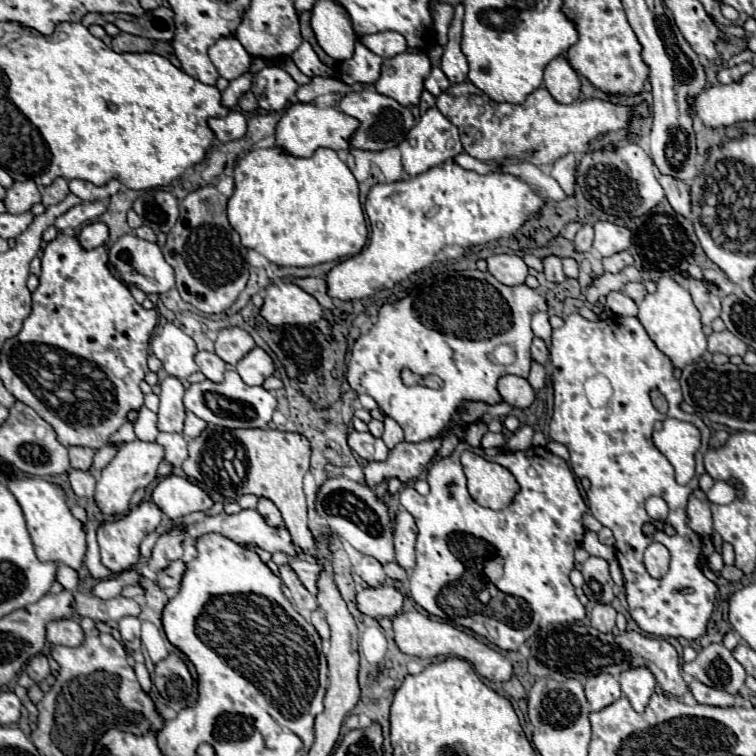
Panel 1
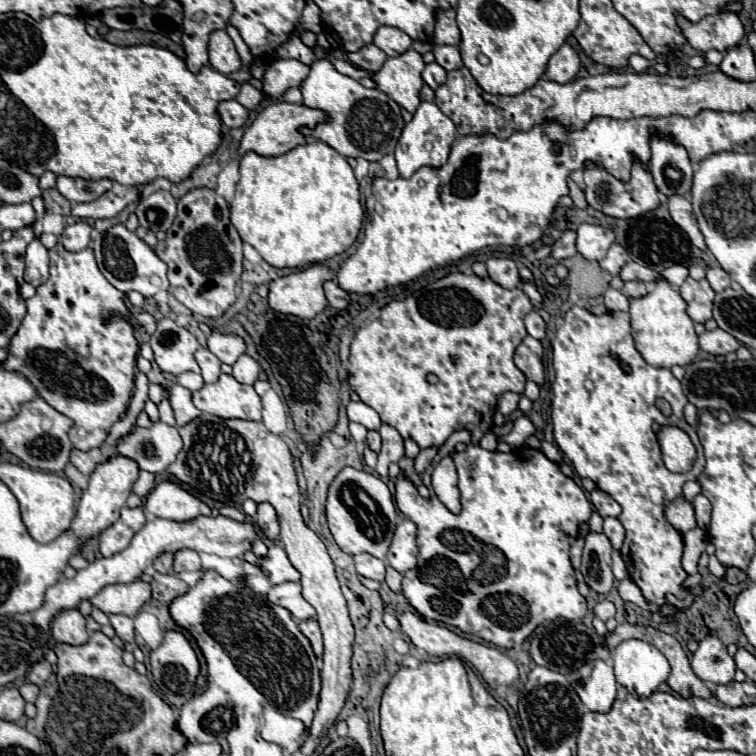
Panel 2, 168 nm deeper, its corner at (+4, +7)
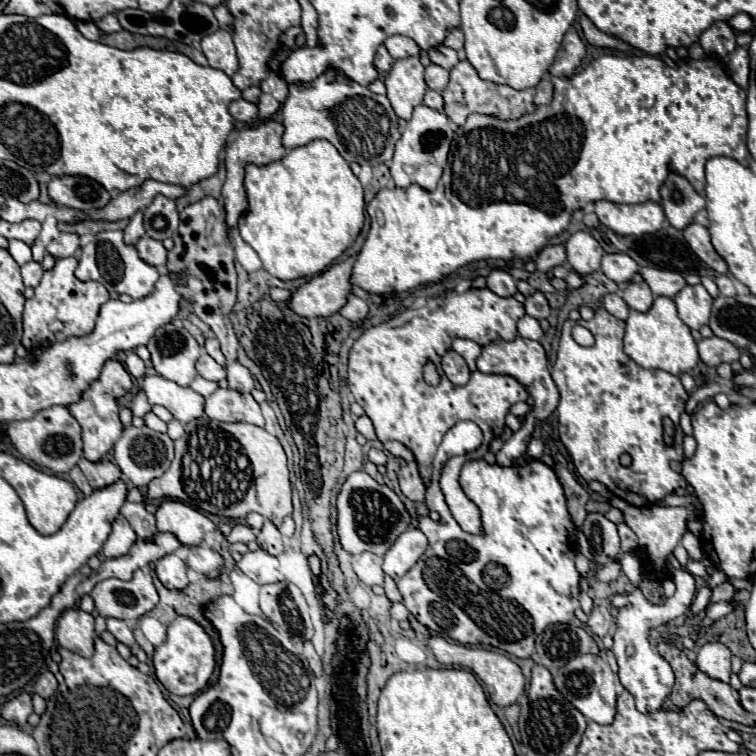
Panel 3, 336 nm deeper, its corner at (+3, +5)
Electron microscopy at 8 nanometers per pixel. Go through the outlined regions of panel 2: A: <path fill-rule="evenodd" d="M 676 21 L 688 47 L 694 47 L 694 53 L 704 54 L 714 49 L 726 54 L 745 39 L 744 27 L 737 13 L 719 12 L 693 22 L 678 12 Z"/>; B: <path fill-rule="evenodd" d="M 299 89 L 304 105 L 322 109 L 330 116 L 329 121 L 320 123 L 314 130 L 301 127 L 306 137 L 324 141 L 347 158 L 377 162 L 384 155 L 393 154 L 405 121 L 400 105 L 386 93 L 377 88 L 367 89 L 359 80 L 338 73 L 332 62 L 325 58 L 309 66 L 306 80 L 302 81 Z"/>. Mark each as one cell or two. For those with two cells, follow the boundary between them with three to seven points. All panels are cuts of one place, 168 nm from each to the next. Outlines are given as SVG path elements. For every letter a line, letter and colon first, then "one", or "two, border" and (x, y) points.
A: one
B: one

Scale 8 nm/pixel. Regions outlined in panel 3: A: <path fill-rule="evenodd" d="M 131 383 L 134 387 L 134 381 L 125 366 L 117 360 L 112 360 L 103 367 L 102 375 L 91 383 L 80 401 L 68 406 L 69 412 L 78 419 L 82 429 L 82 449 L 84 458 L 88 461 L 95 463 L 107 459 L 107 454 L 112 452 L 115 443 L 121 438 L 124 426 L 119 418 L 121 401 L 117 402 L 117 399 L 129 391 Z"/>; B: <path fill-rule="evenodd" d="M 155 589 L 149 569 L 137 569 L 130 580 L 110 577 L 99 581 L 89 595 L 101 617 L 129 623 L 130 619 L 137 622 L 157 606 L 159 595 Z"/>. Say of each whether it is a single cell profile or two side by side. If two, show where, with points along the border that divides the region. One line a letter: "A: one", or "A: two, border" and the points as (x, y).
A: one
B: one

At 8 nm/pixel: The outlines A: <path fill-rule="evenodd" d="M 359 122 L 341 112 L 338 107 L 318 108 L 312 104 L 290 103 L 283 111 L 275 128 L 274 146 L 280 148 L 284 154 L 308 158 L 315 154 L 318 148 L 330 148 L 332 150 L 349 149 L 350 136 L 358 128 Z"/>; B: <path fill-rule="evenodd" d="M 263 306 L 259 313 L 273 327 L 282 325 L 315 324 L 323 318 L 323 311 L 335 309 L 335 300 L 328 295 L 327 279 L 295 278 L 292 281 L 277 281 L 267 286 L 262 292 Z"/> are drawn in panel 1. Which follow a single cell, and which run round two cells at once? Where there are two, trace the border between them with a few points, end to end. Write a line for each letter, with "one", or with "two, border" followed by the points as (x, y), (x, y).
A: one
B: two, border (291, 281), (305, 289), (324, 309)

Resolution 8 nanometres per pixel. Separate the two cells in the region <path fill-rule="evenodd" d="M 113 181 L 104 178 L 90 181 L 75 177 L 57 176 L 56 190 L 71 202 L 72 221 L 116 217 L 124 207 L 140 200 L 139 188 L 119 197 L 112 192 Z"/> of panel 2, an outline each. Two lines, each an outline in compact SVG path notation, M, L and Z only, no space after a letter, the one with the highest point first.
M57 176L55 188L70 202L86 203L98 199L104 192L111 190L112 184L113 181L108 178L90 181L75 177Z
M133 188L121 197L109 190L104 192L98 199L94 199L94 201L86 203L71 202L72 213L70 219L72 221L88 221L89 219L116 217L129 203L131 204L133 201L138 200L140 200L139 188Z

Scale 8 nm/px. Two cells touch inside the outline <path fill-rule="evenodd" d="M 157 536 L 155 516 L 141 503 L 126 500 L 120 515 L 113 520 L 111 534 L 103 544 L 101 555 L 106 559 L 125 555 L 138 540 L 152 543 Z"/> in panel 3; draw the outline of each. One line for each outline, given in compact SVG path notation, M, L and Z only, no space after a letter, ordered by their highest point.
M126 500L120 510L140 542L152 543L158 536L156 518L152 513L148 513L144 505Z
M119 515L113 520L111 534L103 544L101 555L106 559L125 555L137 541L137 534L132 530L127 519Z

